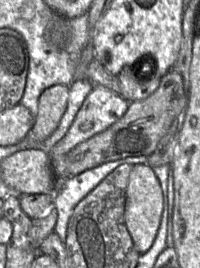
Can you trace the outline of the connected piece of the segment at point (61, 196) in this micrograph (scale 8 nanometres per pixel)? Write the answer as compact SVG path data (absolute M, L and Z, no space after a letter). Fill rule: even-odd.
M148 156L127 157L101 164L65 180L53 195L53 206L58 212L54 231L65 244L68 221L76 205L98 186L113 170L124 164L147 164Z

